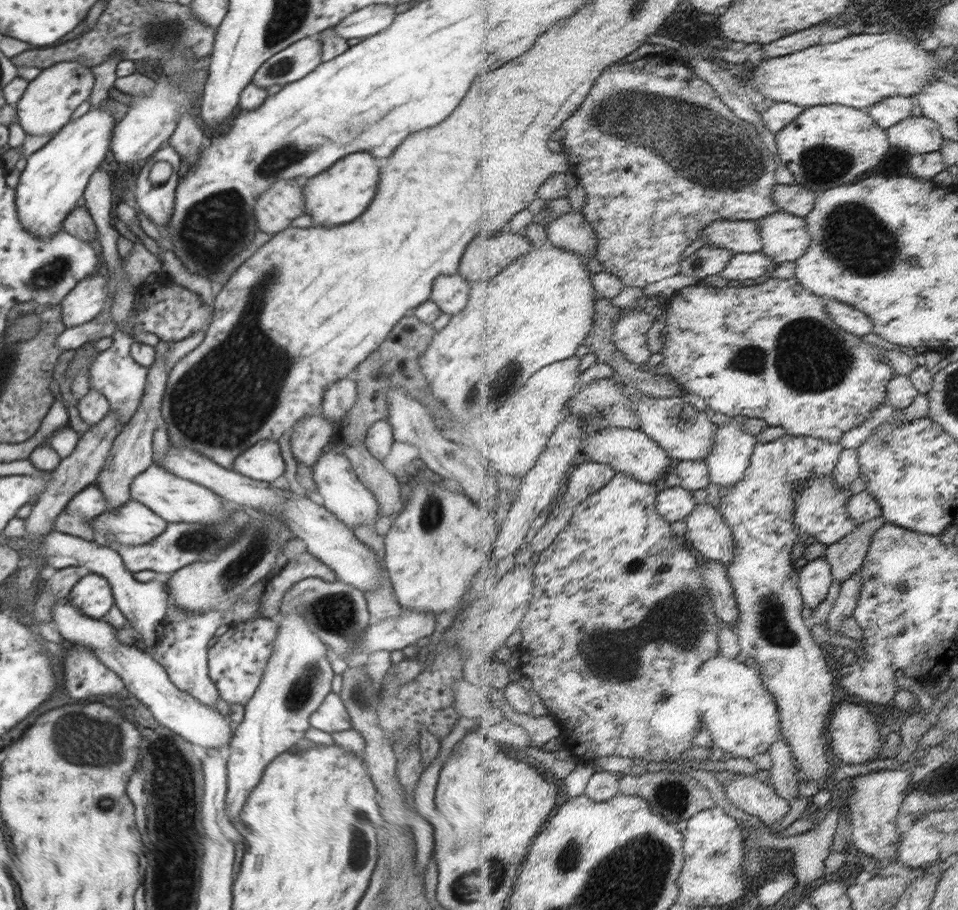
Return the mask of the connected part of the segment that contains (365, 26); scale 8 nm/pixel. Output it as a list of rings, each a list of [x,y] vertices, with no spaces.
[[[376,4],[364,7],[342,19],[334,27],[334,34],[340,38],[366,38],[386,30],[396,17],[396,7]]]

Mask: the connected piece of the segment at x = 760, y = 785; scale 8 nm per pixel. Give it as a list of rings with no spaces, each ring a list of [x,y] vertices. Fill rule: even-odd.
[[[744,774],[740,779],[732,781],[728,785],[728,802],[770,826],[785,820],[793,810],[790,800],[782,798],[775,785],[760,779],[758,774]]]

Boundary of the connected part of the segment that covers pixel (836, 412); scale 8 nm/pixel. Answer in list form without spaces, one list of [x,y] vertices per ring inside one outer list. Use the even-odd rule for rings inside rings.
[[[770,276],[759,281],[757,285],[739,285],[738,287],[715,288],[702,283],[690,285],[680,289],[670,298],[668,322],[669,336],[662,353],[665,357],[663,364],[668,369],[668,374],[674,376],[686,392],[700,396],[708,407],[727,414],[730,418],[740,416],[740,414],[749,418],[762,418],[770,424],[770,427],[786,428],[788,435],[842,441],[846,432],[850,432],[852,428],[858,428],[862,422],[866,422],[874,412],[880,411],[881,407],[889,402],[889,384],[897,375],[897,369],[892,362],[887,360],[887,352],[884,349],[880,346],[866,345],[866,340],[862,336],[840,327],[830,315],[827,300],[806,287],[798,277],[784,279]]]

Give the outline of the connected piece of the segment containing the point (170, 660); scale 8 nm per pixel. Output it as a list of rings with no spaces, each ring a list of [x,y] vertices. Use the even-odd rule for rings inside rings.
[[[169,595],[168,601],[163,622],[164,637],[151,657],[165,668],[169,679],[178,689],[210,707],[215,707],[219,692],[209,676],[208,642],[216,636],[216,629],[224,624],[224,611],[217,609],[200,613],[185,612],[172,603],[172,595]]]

